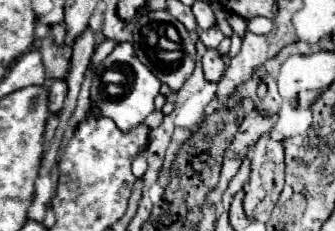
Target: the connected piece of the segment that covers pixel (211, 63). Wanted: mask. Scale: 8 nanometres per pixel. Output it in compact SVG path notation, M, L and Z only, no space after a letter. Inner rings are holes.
M206 50L204 58L202 58L202 66L204 66L204 78L208 82L218 82L226 68L222 62L222 56L216 50Z

